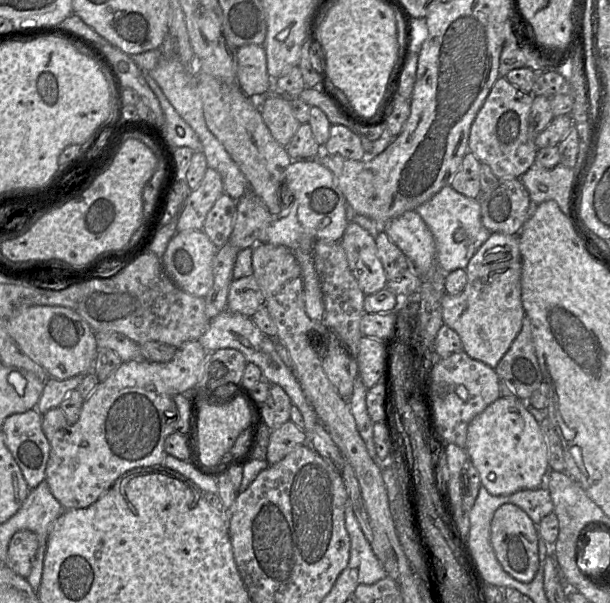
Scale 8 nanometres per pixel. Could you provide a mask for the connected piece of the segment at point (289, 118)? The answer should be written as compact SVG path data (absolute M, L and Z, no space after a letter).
M268 94L260 107L261 117L273 138L286 147L300 126L286 96Z

